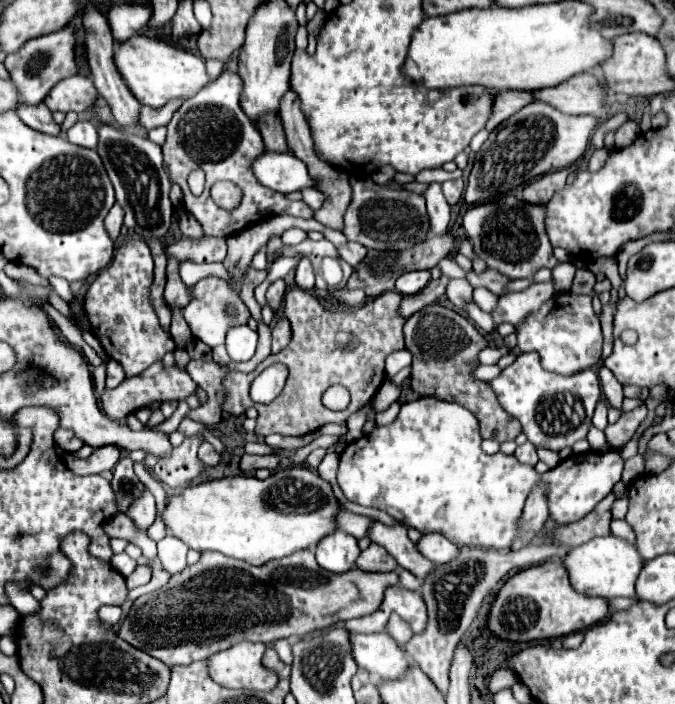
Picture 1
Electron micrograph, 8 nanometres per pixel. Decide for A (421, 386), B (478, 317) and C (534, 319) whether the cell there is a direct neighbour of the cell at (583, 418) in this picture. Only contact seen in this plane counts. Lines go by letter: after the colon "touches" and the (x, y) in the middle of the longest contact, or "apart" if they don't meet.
A: touches (503, 408)
B: apart
C: touches (551, 370)

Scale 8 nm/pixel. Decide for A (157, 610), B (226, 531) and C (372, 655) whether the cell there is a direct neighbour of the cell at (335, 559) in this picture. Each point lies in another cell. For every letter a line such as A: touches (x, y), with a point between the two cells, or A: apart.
A: touches (327, 570)
B: touches (324, 537)
C: apart

